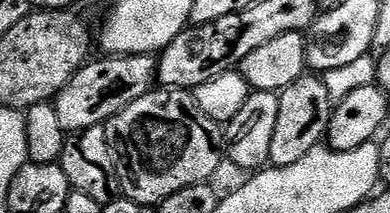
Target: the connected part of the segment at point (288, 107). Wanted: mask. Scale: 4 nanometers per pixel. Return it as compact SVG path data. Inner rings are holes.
M322 76L298 77L289 88L283 90L279 94L277 127L273 131L273 143L269 146L270 164L280 169L297 163L297 159L305 159L305 155L309 155L309 151L313 151L326 138L332 108L333 99L325 87Z

